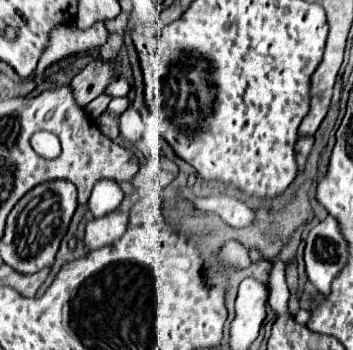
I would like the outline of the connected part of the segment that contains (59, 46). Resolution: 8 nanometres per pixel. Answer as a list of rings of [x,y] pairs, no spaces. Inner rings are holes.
[[[96,23],[96,27],[90,27],[88,31],[82,31],[74,25],[58,27],[56,31],[52,31],[50,43],[48,43],[38,67],[36,67],[34,77],[36,79],[42,77],[42,73],[50,65],[54,65],[54,63],[58,63],[70,55],[102,47],[106,43],[106,39],[108,39],[108,31],[106,31],[104,23]]]

